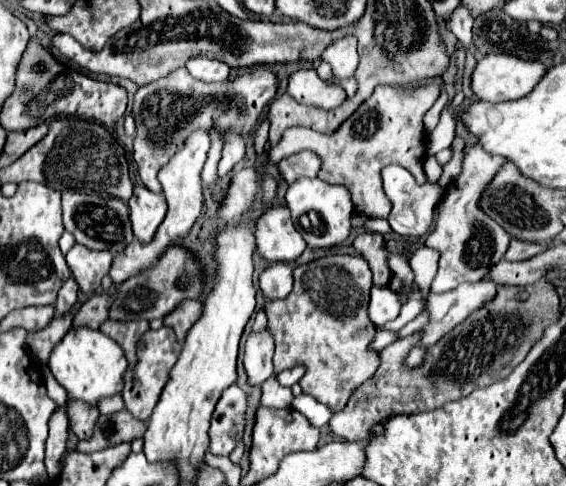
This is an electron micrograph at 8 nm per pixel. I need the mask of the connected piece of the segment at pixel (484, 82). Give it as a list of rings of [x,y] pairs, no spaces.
[[[486,55],[482,61],[478,61],[474,75],[472,75],[472,91],[478,99],[498,103],[498,101],[510,101],[526,97],[546,75],[548,67],[540,61],[524,61],[514,55]]]

